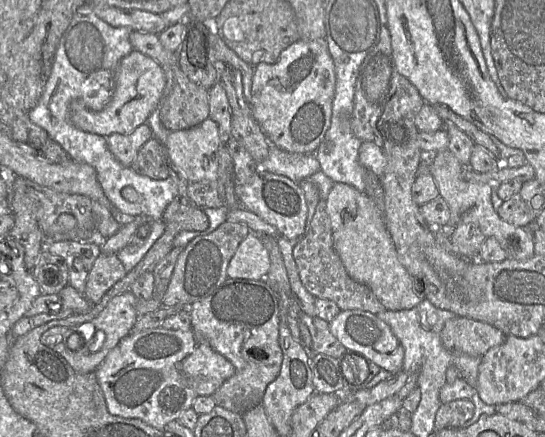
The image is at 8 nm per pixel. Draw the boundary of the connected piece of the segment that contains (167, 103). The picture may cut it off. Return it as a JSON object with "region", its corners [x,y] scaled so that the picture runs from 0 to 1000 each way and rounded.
{"region":[[[327,146],[319,149],[316,160],[319,197],[308,217],[297,220],[295,279],[312,300],[358,291],[383,270],[383,204],[349,185]]]}

